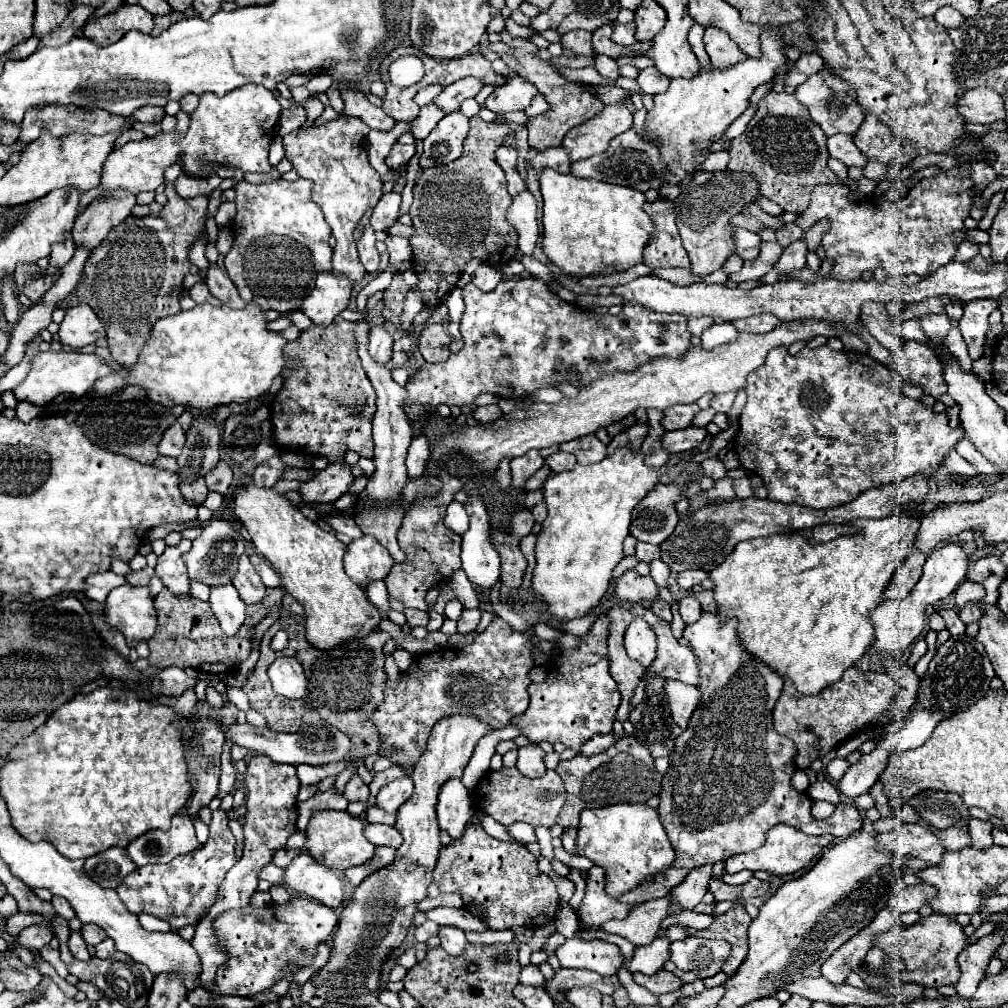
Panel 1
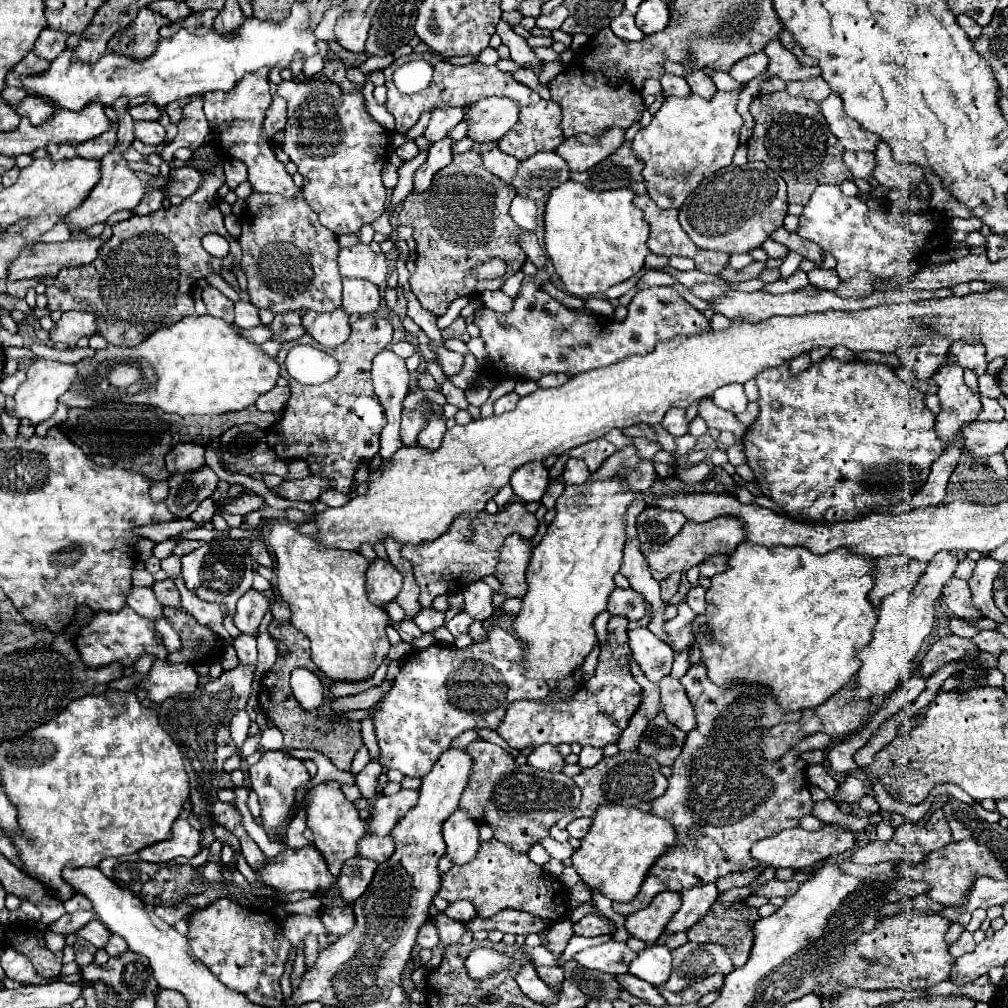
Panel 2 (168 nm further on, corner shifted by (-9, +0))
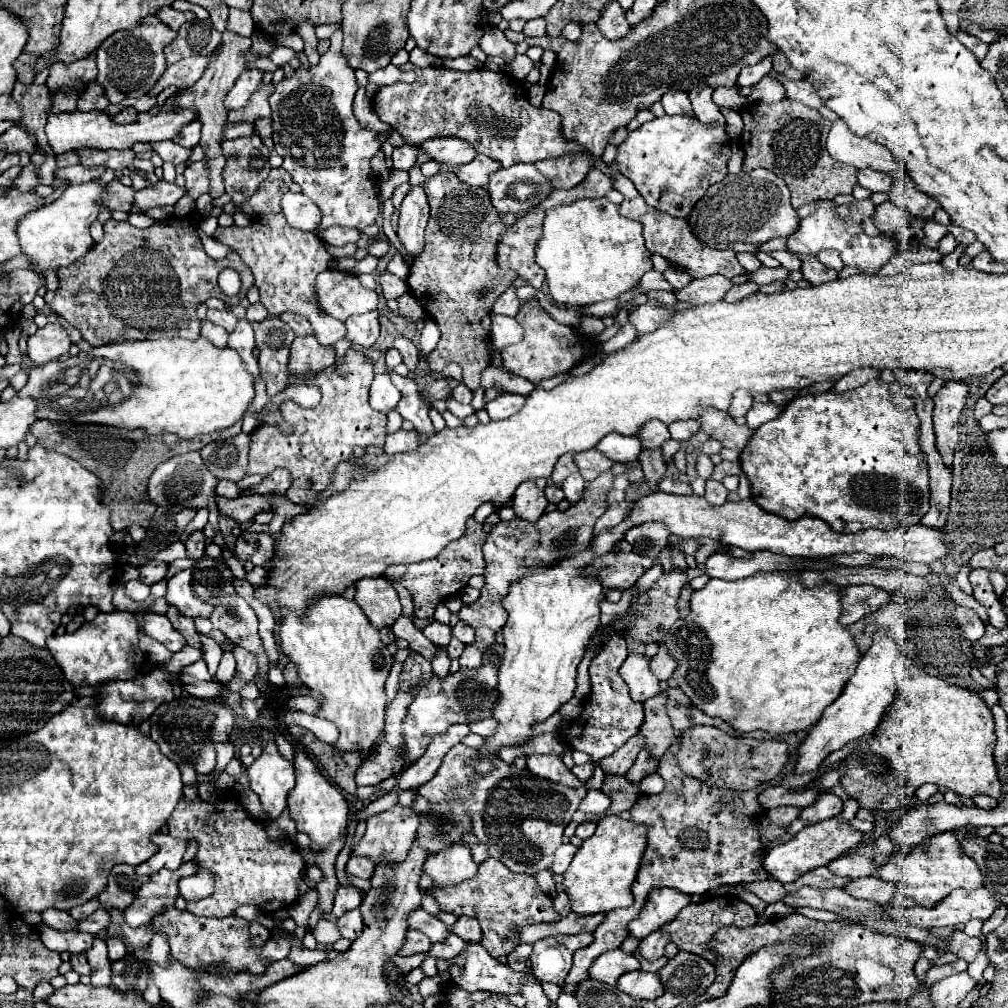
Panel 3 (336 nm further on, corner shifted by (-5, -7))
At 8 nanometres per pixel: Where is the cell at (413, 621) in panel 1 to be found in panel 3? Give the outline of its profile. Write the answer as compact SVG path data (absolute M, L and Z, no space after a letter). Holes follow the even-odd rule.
M430 621L430 623L422 629L422 633L424 633L434 645L438 645L438 647L448 647L448 643L450 643L450 639L452 639L452 635L450 635L450 625L442 625L442 623L438 623L438 621Z

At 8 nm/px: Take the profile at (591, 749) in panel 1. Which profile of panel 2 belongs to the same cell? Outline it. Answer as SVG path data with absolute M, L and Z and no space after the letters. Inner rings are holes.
M582 746L582 752L580 752L580 762L584 768L592 768L596 766L600 760L604 758L604 752L600 748L592 748L592 746Z

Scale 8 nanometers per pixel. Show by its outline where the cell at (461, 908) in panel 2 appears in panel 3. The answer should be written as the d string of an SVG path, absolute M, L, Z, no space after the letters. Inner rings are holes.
M458 917L452 933L456 933L458 937L462 937L468 943L478 943L482 939L482 929L476 923L476 919L472 917Z

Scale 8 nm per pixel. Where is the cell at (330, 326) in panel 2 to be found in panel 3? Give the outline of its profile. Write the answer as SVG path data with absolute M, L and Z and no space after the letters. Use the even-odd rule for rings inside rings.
M298 337L290 347L288 373L298 379L316 377L334 363L334 349L322 347L316 337Z

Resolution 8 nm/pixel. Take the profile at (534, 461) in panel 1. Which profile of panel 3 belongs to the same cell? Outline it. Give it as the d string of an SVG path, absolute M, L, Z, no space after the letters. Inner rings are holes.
M526 481L522 483L514 497L512 497L512 509L518 517L526 519L526 521L536 521L540 519L540 515L546 511L548 501L544 497L544 493L536 487L534 481Z

